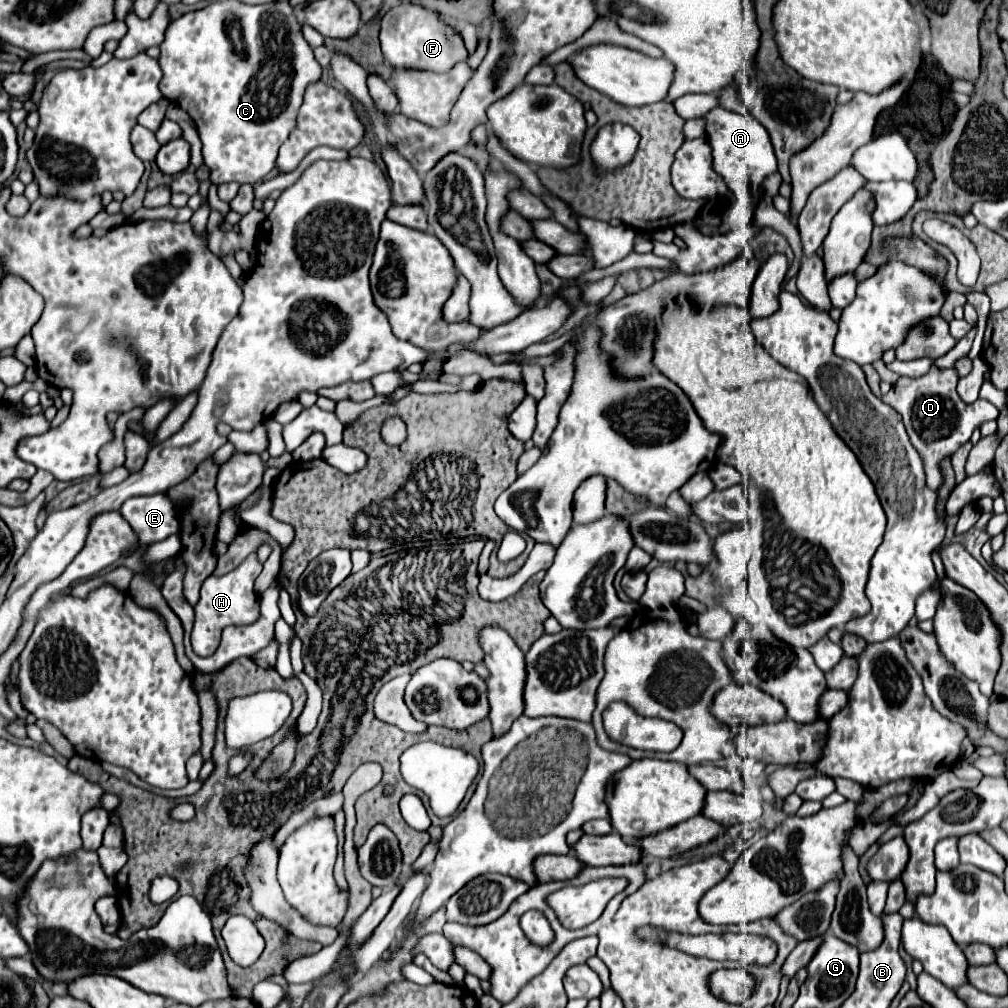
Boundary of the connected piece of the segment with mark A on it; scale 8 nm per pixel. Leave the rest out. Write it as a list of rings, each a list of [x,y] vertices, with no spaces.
[[[713,108],[707,116],[707,140],[713,148],[713,168],[717,170],[717,174],[721,174],[723,178],[747,178],[751,184],[761,184],[767,176],[777,172],[777,158],[773,154],[773,146],[769,140],[769,134],[765,130],[765,126],[761,126],[761,122],[757,122],[757,118],[753,118],[751,114],[739,114],[733,110],[725,110],[725,108]]]

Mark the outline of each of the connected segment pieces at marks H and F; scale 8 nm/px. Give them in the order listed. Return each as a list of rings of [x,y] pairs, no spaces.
[[[251,554],[245,562],[241,562],[233,572],[219,576],[219,578],[207,578],[201,588],[201,600],[195,606],[195,626],[191,634],[191,646],[193,652],[201,658],[211,656],[217,650],[221,630],[229,624],[251,624],[257,620],[259,614],[259,596],[253,592],[253,582],[257,574],[261,572],[261,564],[257,562],[257,556]]]
[[[401,4],[391,8],[381,20],[379,38],[383,56],[393,70],[445,72],[457,62],[463,62],[467,58],[467,50],[463,46],[461,36],[447,28],[439,14],[413,4]]]

